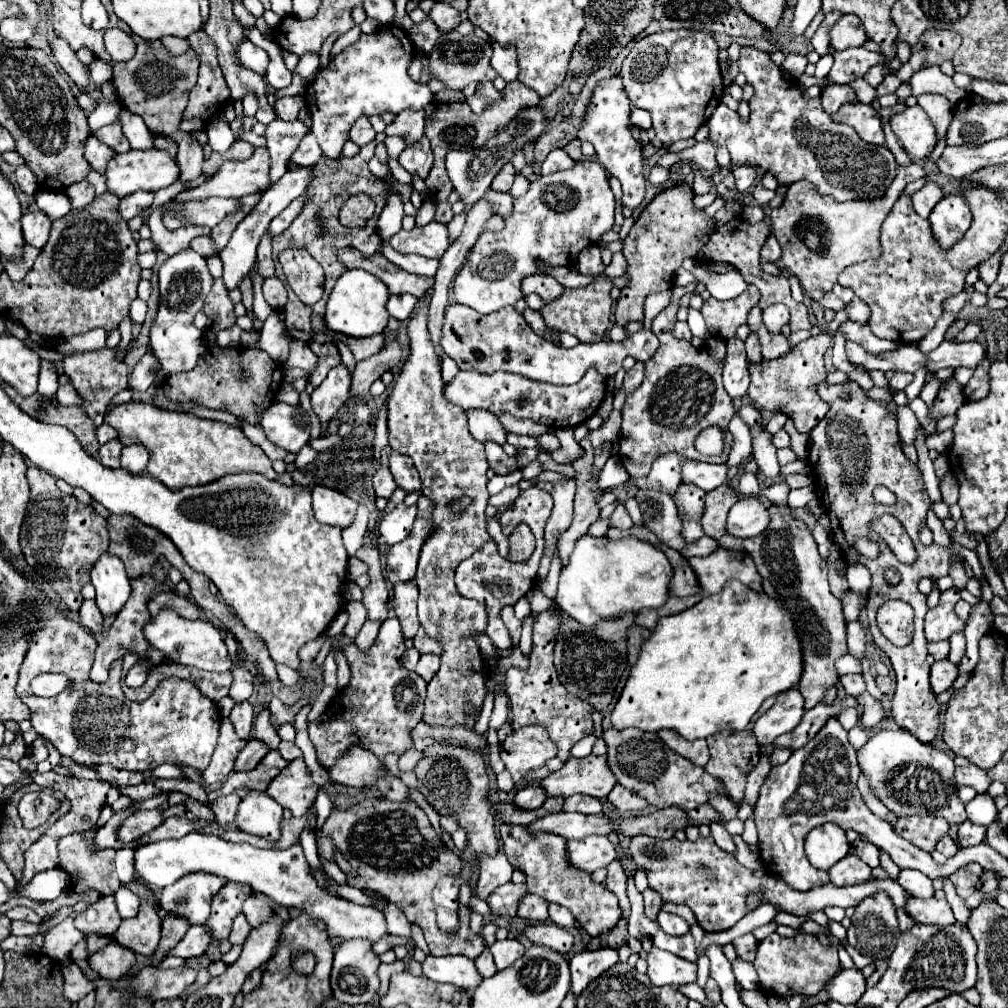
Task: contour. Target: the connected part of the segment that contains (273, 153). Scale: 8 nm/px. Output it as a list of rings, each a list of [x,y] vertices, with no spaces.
[[[273,120],[267,130],[265,130],[265,140],[267,140],[267,152],[271,158],[269,166],[269,184],[273,186],[285,172],[287,172],[287,160],[297,148],[297,142],[301,136],[305,136],[309,128],[301,120],[293,122],[283,122],[283,120]]]

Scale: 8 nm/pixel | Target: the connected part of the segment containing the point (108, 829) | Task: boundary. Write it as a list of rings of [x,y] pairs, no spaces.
[[[125,808],[125,810],[117,812],[117,814],[113,814],[111,820],[109,820],[103,828],[97,830],[97,834],[95,834],[95,838],[93,838],[91,852],[99,852],[99,850],[107,850],[107,848],[119,848],[121,844],[119,844],[119,840],[117,840],[115,830],[117,830],[117,826],[121,824],[121,820],[125,820],[131,812],[133,812],[131,808]]]

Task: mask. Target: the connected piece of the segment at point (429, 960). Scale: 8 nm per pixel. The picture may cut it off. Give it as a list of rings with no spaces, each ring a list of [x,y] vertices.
[[[427,956],[423,962],[423,974],[433,982],[449,982],[465,990],[477,988],[483,980],[475,962],[467,956]]]

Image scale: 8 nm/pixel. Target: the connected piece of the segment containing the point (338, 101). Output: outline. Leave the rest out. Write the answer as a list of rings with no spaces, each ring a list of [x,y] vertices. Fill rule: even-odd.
[[[381,26],[373,34],[361,34],[359,40],[337,54],[329,66],[307,86],[305,102],[315,120],[315,136],[323,150],[323,156],[337,158],[349,138],[349,128],[361,116],[393,112],[399,114],[405,108],[425,108],[433,100],[433,92],[427,86],[413,82],[407,74],[415,46],[409,34],[395,26]]]

